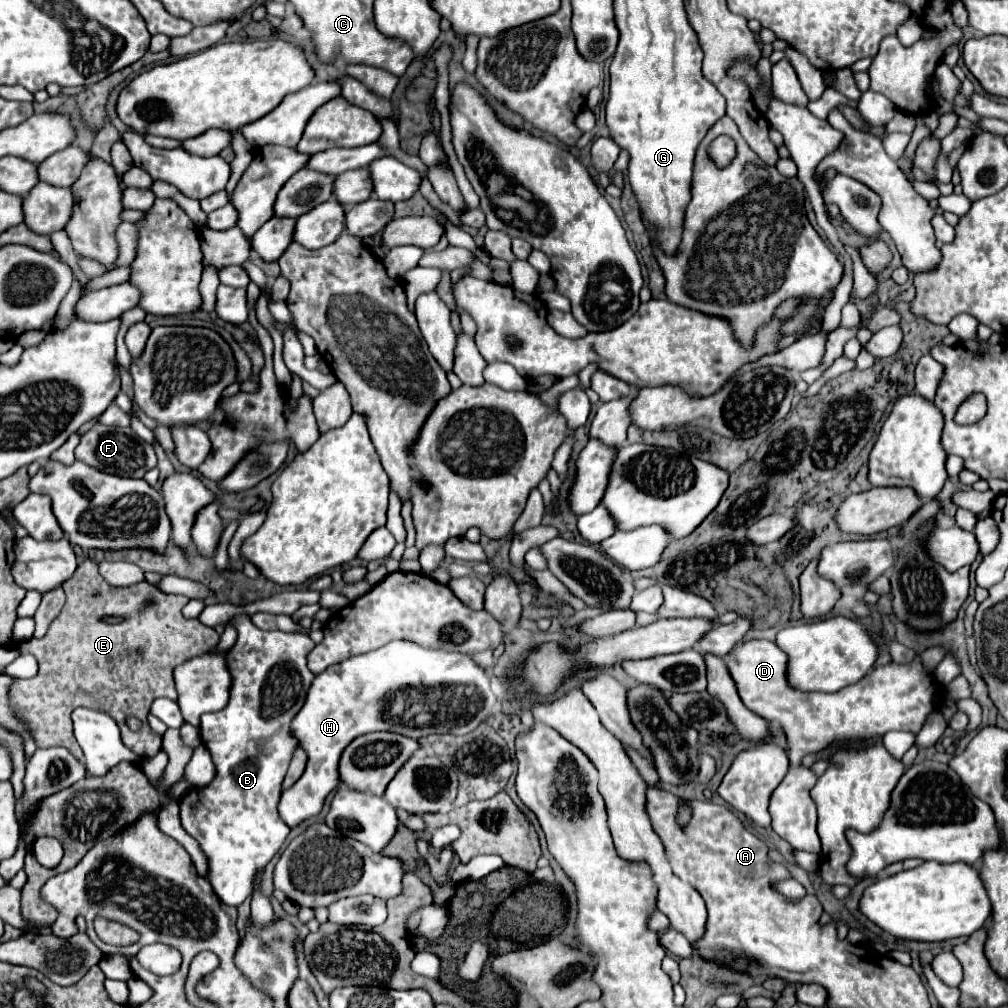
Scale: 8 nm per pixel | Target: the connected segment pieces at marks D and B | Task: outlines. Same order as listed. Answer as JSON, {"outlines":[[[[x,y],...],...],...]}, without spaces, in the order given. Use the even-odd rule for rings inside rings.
{"outlines":[[[[743,640],[733,646],[733,650],[727,654],[727,670],[737,686],[737,692],[743,700],[743,704],[755,712],[757,716],[773,722],[777,720],[781,728],[787,734],[789,740],[789,760],[791,766],[799,766],[801,758],[805,754],[815,754],[821,748],[837,742],[837,740],[847,740],[847,738],[869,738],[869,736],[883,736],[889,730],[909,730],[909,732],[919,732],[927,714],[933,712],[939,706],[939,694],[941,686],[935,682],[931,674],[927,674],[921,668],[919,658],[911,664],[887,664],[879,666],[873,672],[869,672],[865,678],[861,678],[857,684],[851,684],[835,694],[823,694],[823,692],[799,692],[789,688],[785,680],[785,662],[787,656],[777,648],[775,642],[769,640]]],[[[247,614],[233,616],[229,624],[237,630],[237,642],[227,652],[227,670],[231,674],[229,704],[215,714],[203,714],[199,724],[201,740],[209,748],[215,764],[215,778],[209,782],[209,786],[189,790],[179,802],[179,808],[183,828],[199,842],[201,850],[209,858],[209,882],[213,890],[225,904],[239,906],[247,896],[251,896],[257,872],[263,872],[267,862],[277,854],[289,834],[289,826],[281,820],[277,804],[281,782],[297,748],[289,734],[289,724],[301,710],[307,690],[315,678],[305,660],[315,642],[303,634],[263,632]]]]}

